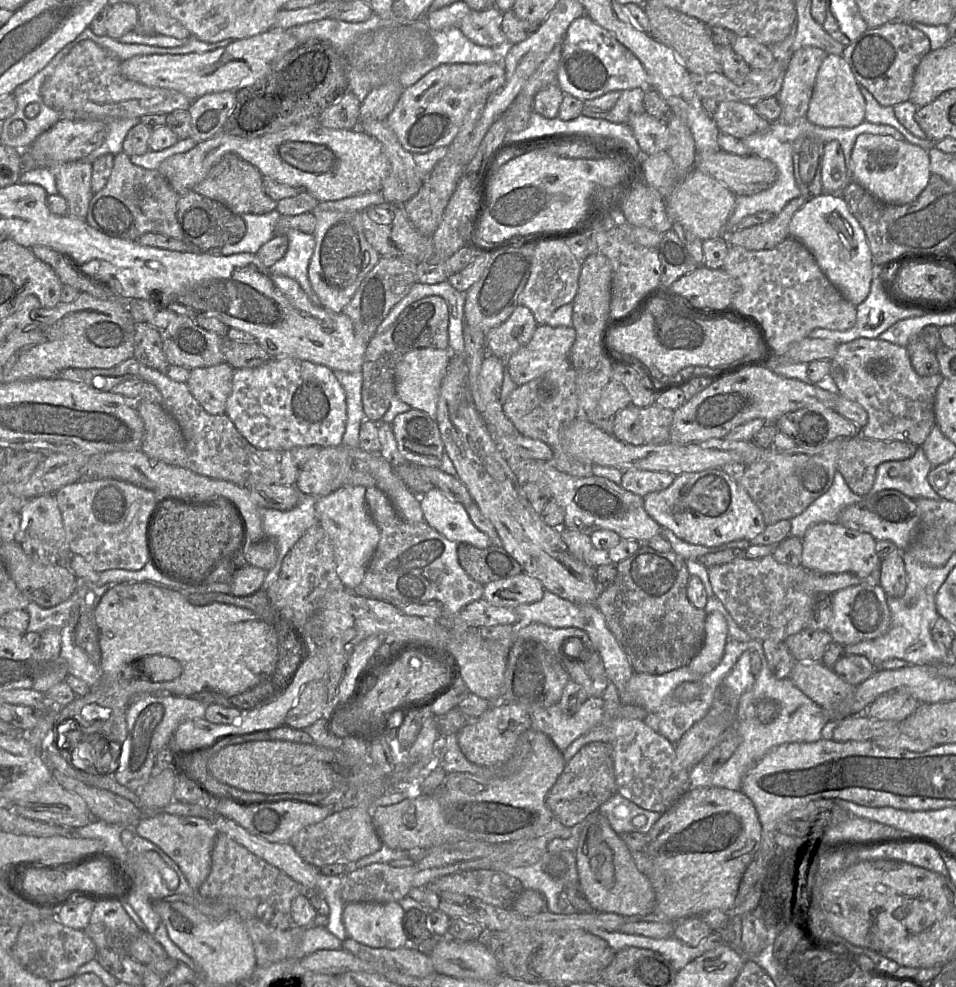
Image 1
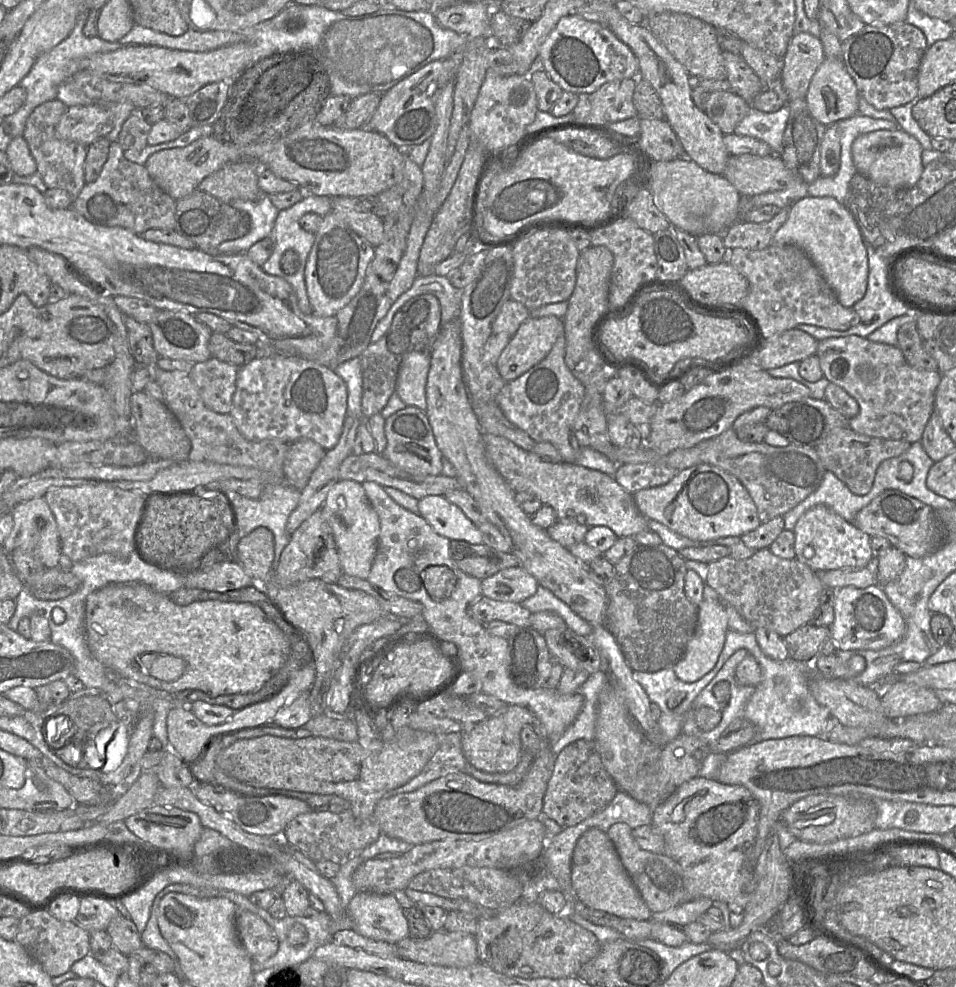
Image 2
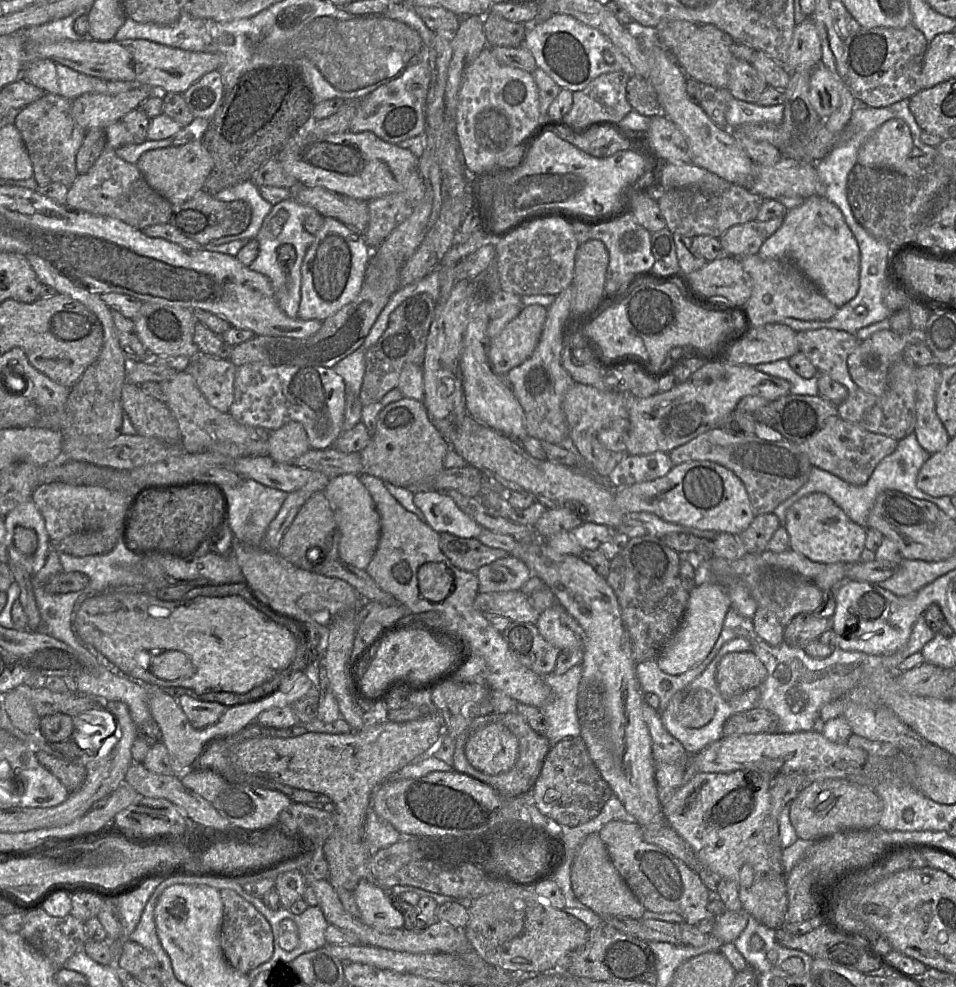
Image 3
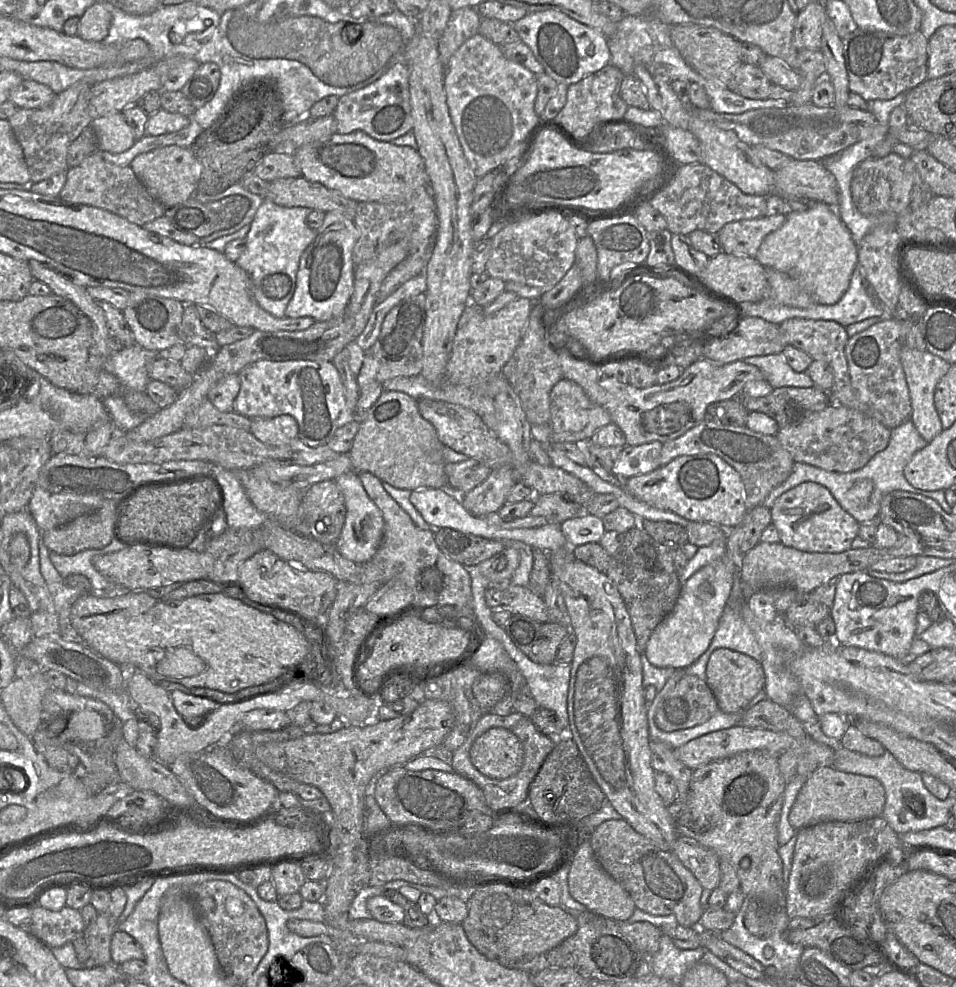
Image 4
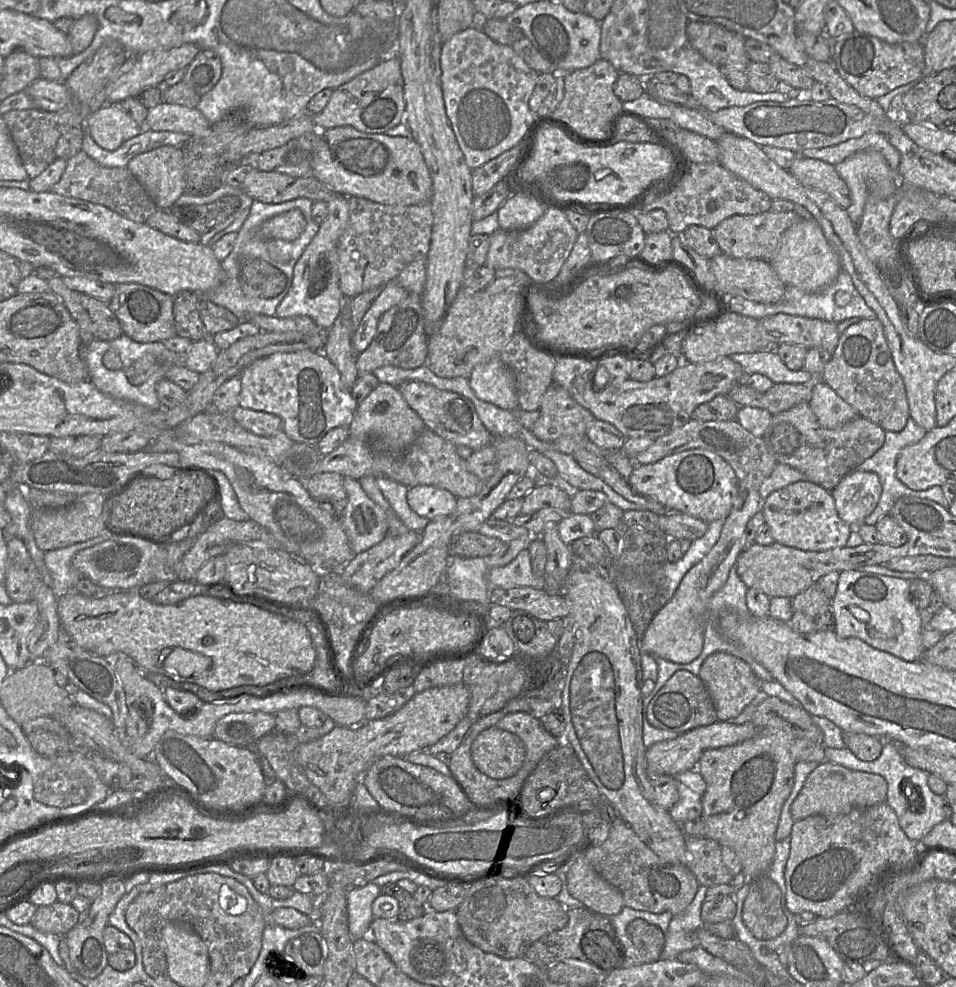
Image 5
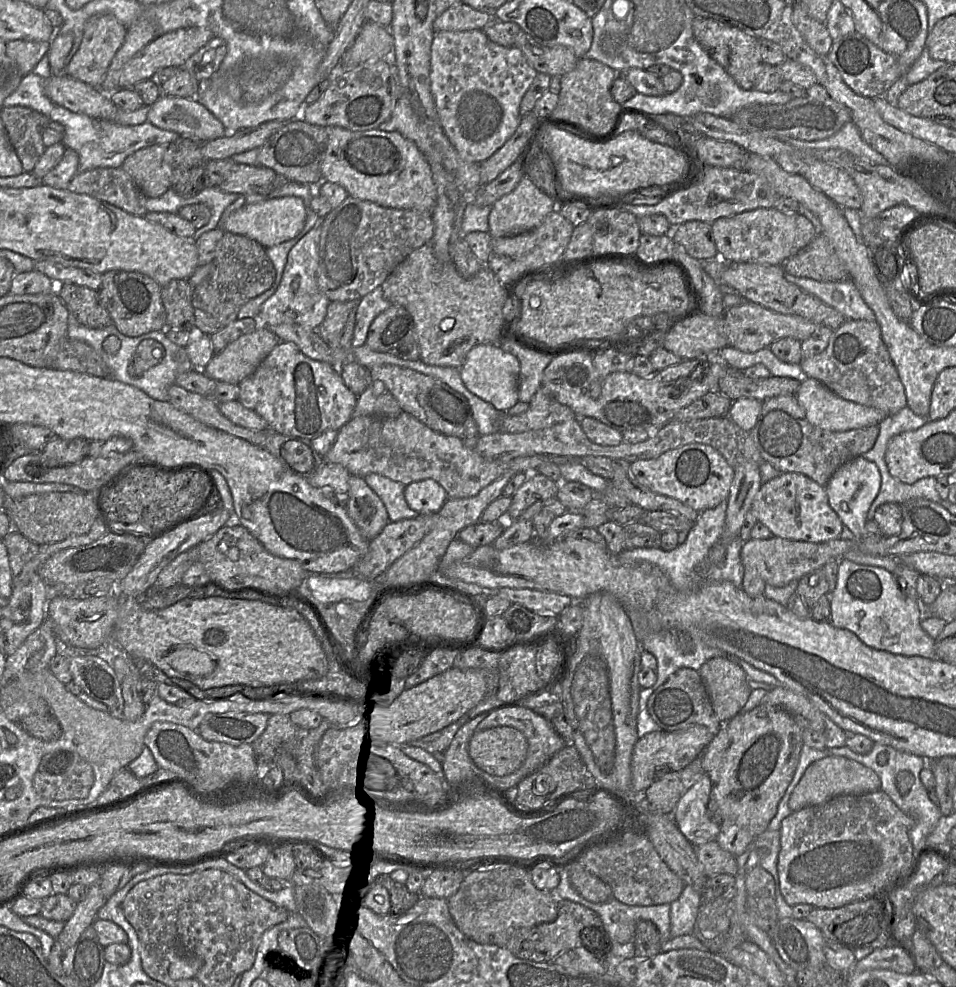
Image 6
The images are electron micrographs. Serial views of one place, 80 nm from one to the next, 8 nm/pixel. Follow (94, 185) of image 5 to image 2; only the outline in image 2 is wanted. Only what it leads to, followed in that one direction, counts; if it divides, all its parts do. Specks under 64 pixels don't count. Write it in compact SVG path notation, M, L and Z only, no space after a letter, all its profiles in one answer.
M112 142L98 178L85 184L71 207L95 225L122 227L140 235L149 229L174 230L176 204L177 201L153 181L144 165L127 160L122 146Z

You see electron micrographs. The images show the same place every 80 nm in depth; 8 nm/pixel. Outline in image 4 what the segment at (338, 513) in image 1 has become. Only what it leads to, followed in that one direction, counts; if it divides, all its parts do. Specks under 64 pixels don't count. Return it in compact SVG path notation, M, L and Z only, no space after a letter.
M348 471L335 479L344 497L346 516L336 549L344 558L362 565L370 561L380 546L384 534L384 519L381 511L366 493L360 478L354 471Z

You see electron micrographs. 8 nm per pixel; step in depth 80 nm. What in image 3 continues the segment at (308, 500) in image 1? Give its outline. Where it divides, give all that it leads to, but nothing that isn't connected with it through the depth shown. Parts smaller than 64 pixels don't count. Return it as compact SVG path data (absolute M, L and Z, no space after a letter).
M243 478L237 486L222 486L229 504L229 526L236 542L260 546L269 524L277 516L289 493Z

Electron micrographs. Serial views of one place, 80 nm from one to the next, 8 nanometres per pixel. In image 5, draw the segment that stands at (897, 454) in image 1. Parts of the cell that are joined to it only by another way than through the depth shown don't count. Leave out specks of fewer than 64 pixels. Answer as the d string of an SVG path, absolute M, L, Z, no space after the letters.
M800 403L772 415L761 438L777 463L791 466L809 481L831 492L847 473L855 470L883 446L885 430L860 415L840 428L828 429L819 423L808 403Z

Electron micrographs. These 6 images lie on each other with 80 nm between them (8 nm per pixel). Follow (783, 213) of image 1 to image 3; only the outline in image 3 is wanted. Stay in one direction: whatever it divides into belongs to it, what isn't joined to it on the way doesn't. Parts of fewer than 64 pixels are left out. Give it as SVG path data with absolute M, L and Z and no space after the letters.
M784 217L769 221L752 220L727 229L720 237L723 254L735 257L755 255L762 244L783 224Z

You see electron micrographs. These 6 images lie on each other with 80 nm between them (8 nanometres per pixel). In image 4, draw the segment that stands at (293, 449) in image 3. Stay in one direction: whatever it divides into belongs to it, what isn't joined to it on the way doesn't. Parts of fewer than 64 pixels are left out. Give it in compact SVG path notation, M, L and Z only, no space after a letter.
M290 415L251 419L250 433L266 445L288 444L293 439L298 438L298 432L297 421Z

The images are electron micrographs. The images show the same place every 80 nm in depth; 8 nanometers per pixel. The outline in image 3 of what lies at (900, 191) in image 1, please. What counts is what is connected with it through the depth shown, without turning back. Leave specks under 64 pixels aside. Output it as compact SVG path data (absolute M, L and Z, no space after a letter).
M892 118L881 125L859 148L857 163L869 168L917 175L921 167L912 156L914 142L905 121Z

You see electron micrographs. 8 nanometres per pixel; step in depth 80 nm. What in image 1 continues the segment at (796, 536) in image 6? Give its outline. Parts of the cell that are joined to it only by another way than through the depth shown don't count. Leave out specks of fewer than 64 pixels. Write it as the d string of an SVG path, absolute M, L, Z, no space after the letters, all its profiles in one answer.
M825 522L813 525L801 539L802 563L808 571L837 574L853 573L867 580L871 573L881 564L876 553L876 539L869 533L849 529L839 523Z

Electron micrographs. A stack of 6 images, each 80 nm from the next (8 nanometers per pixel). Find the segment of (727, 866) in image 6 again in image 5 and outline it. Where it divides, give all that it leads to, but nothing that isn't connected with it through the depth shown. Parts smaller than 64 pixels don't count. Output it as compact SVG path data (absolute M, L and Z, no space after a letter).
M686 837L688 868L700 885L711 887L730 883L732 875L723 864L721 846L712 839Z

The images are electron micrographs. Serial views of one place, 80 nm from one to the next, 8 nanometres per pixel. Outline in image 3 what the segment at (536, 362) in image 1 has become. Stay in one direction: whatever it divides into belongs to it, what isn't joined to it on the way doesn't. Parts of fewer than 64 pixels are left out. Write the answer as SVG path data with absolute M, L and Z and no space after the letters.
M538 304L526 305L505 328L493 338L488 347L488 359L497 374L505 376L522 364L534 352L547 316L547 309Z

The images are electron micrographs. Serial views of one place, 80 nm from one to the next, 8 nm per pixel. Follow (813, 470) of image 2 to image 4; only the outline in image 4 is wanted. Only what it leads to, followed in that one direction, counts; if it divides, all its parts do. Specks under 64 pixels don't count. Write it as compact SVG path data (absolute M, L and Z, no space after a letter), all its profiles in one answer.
M704 420L682 436L662 443L659 462L665 465L676 457L700 453L719 456L739 473L748 511L764 504L768 495L789 477L795 463L775 436L754 432L746 426L725 425L713 420Z

